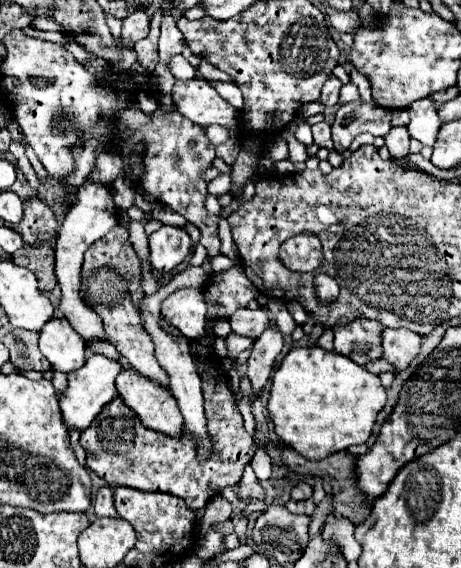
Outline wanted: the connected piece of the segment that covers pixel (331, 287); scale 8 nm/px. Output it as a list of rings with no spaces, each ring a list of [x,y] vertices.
[[[318,274],[318,276],[316,276],[316,292],[318,292],[318,296],[320,296],[324,302],[330,302],[330,300],[336,298],[336,294],[338,294],[338,284],[332,282],[330,276]]]

